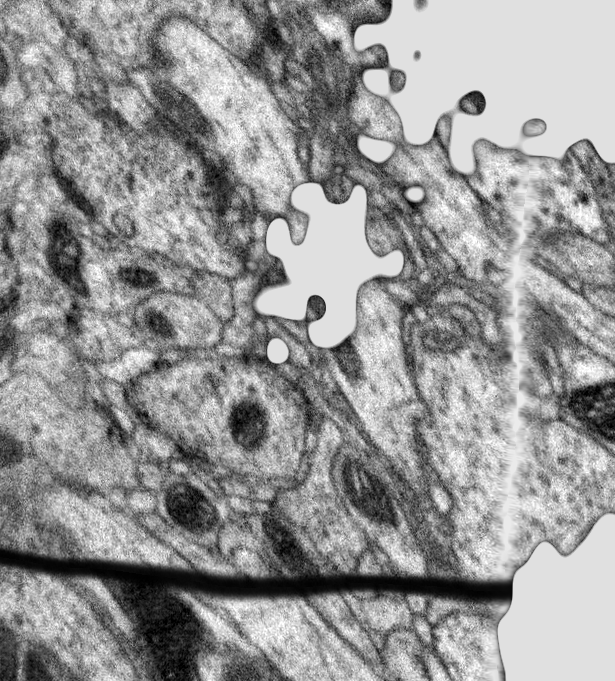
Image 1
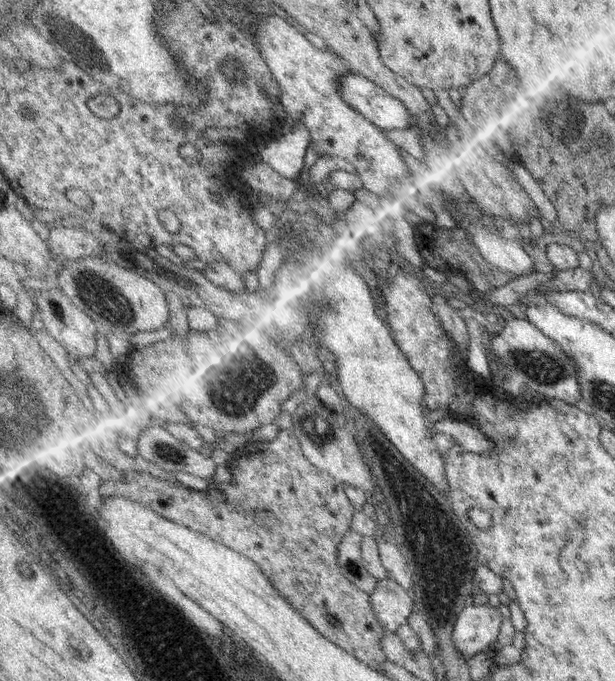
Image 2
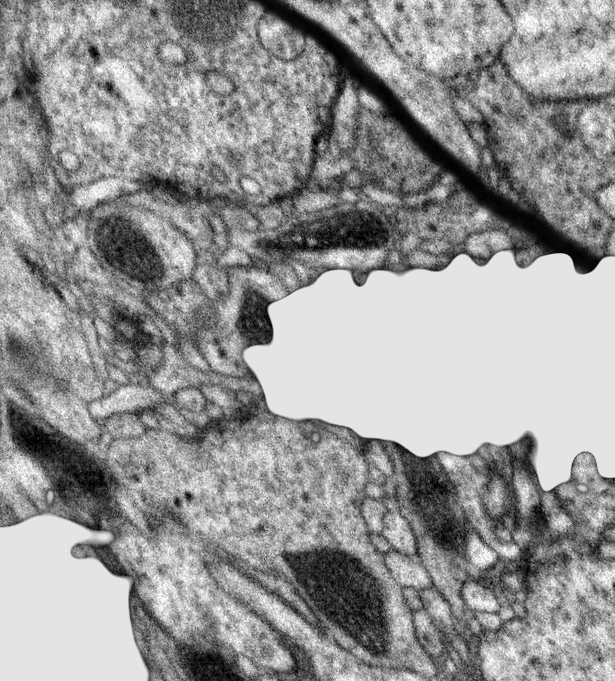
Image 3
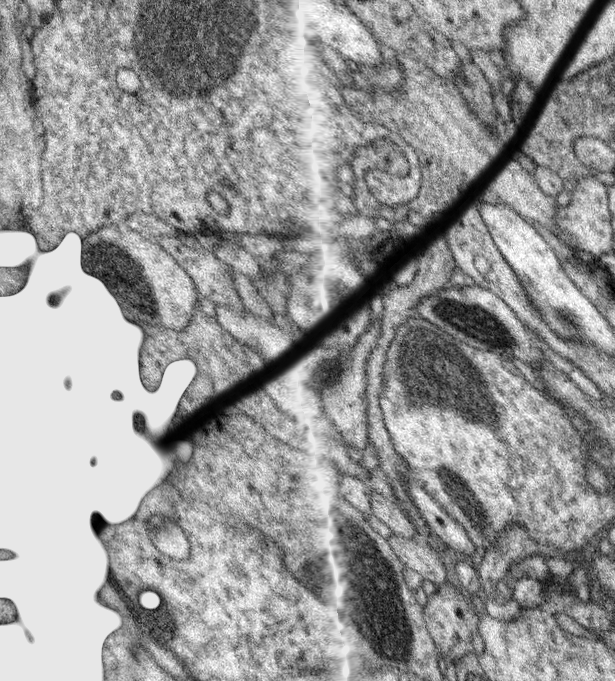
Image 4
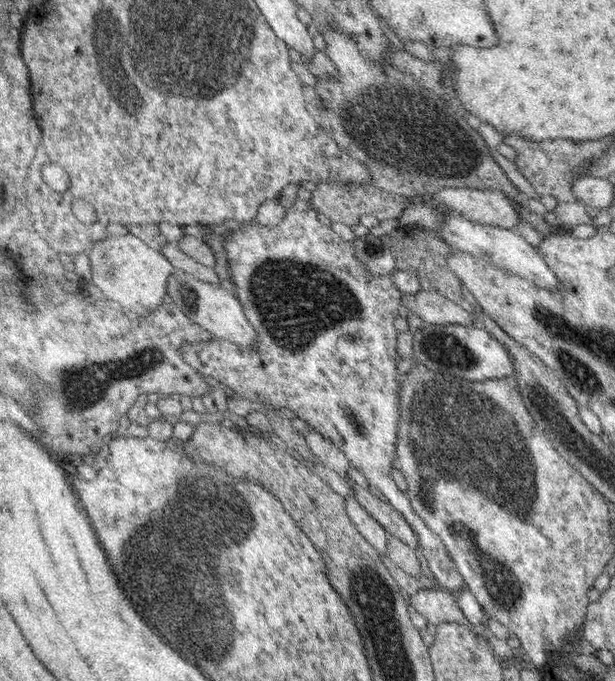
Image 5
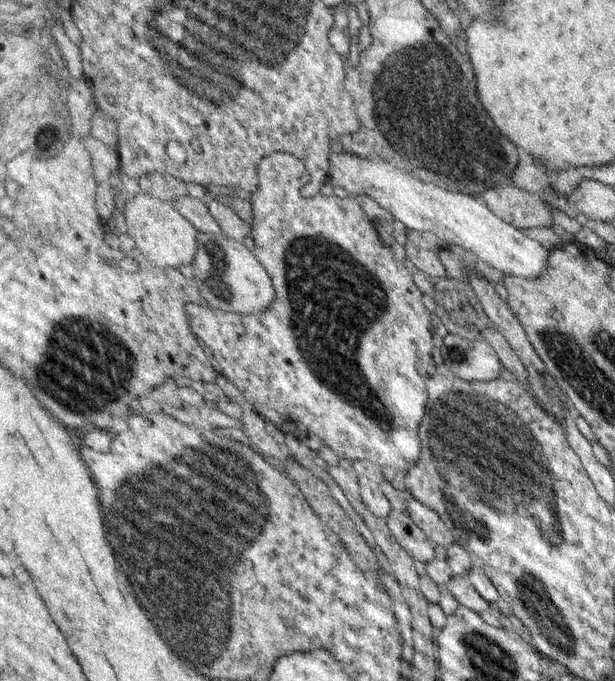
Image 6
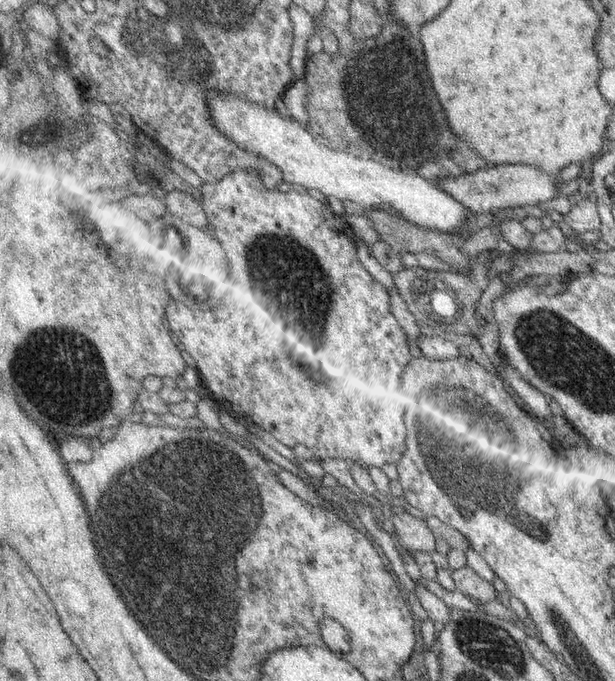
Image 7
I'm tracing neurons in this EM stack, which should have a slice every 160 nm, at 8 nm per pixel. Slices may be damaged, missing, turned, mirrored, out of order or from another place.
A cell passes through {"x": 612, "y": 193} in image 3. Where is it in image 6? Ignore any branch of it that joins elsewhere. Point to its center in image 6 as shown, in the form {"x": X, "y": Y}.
{"x": 595, "y": 200}

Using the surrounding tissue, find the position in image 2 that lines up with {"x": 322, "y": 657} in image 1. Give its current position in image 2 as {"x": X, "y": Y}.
{"x": 303, "y": 639}

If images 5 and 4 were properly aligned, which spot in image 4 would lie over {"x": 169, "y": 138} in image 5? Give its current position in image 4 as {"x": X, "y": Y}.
{"x": 178, "y": 133}

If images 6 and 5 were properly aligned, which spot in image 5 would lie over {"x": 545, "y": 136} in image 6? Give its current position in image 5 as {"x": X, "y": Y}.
{"x": 521, "y": 136}

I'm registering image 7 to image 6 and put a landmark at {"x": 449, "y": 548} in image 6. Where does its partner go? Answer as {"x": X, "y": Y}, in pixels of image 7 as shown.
{"x": 443, "y": 541}

